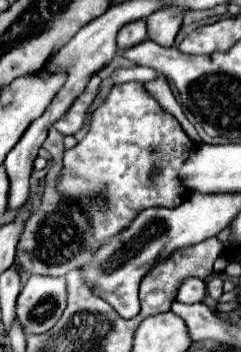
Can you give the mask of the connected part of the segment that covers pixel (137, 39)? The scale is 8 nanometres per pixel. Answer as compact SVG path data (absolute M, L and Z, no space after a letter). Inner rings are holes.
M144 20L130 22L118 32L118 50L128 50L144 40L146 40L146 22Z

